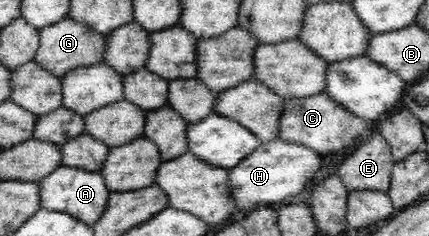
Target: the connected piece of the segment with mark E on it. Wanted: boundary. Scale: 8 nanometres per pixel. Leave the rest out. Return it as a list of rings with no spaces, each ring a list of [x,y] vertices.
[[[372,128],[357,143],[357,149],[341,161],[338,172],[348,190],[388,193],[394,157],[387,140]]]

